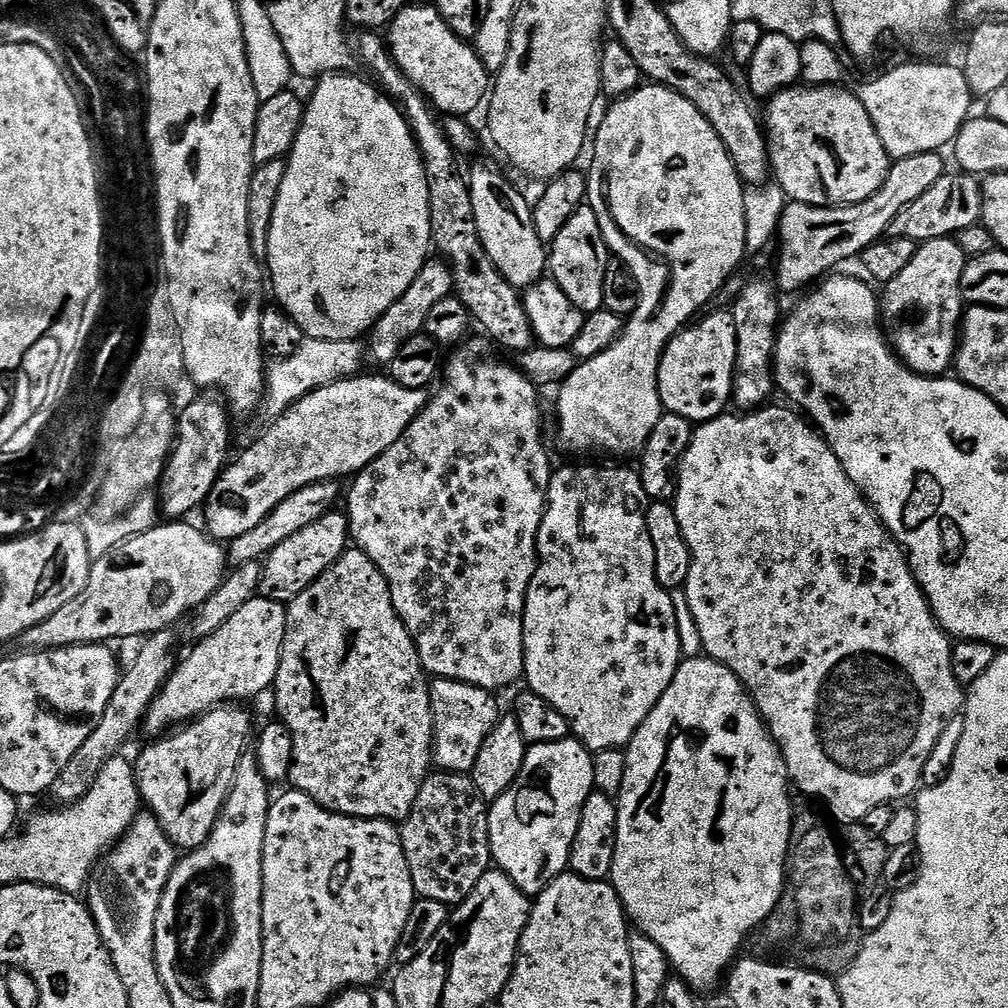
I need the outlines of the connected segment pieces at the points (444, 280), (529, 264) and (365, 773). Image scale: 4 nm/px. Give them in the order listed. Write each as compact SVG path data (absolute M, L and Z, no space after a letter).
M443 258L427 260L422 270L418 270L418 278L410 282L410 290L406 290L406 294L402 294L402 298L398 298L398 302L394 302L394 306L390 306L390 310L386 310L386 314L372 325L366 340L367 359L380 366L387 366L394 358L394 354L402 350L403 344L424 332L424 323L431 308L438 306L438 302L453 295L453 292L452 269L449 268L448 261Z
M476 168L467 173L470 198L474 202L474 222L490 262L518 290L526 290L545 275L548 248L538 238L532 221L532 208L527 200L496 168Z
M352 546L339 556L334 566L330 566L330 570L326 570L313 584L306 586L306 590L302 590L298 598L289 600L286 607L288 609L286 634L274 693L276 692L276 708L280 711L279 719L290 730L294 738L294 758L288 771L291 787L295 791L305 792L314 803L327 808L329 812L338 812L342 816L357 816L360 820L403 822L410 814L414 806L414 798L418 798L418 790L422 790L422 782L430 775L430 769L434 764L432 759L432 703L428 693L429 677L420 665L418 650L402 618L394 610L394 602L390 598L390 586L386 578L378 570L378 566L370 562L366 553Z

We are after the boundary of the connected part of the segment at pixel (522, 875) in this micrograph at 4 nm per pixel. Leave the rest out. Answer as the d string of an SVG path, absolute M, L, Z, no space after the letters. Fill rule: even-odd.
M575 738L560 741L558 751L560 764L525 762L510 790L491 801L488 810L492 863L509 876L518 890L522 890L530 898L539 896L551 880L558 878L568 868L574 834L578 834L578 818L582 814L586 798L594 790L593 753Z

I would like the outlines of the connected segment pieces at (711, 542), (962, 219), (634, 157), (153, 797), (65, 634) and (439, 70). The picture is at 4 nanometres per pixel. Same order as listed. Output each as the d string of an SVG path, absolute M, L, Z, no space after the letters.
M768 407L736 414L740 416L715 416L692 433L690 446L680 463L680 474L676 477L674 501L678 526L682 530L682 538L686 538L692 559L683 590L690 602L690 614L694 614L694 622L698 622L698 634L702 634L707 659L726 666L744 685L772 739L780 747L791 783L795 787L797 784L806 795L825 800L832 807L831 815L835 819L860 822L866 814L870 814L870 810L874 810L874 806L907 801L904 799L921 787L924 767L936 743L943 738L948 723L961 715L966 688L958 682L951 669L953 641L936 620L900 543L888 533L871 504L854 486L842 462L838 462L834 450L828 447L828 441L819 431L791 407Z
M945 174L938 178L938 182L934 182L934 186L930 186L930 190L926 190L926 194L921 194L917 200L910 202L910 206L902 206L902 210L898 210L898 215L890 222L887 235L917 242L946 240L981 223L984 197L981 181L975 175L957 175Z
M645 83L628 96L619 97L616 104L604 116L600 129L595 129L596 145L592 148L592 165L586 168L586 179L588 181L588 195L586 203L598 214L598 226L602 226L604 243L607 251L615 259L620 260L634 274L636 285L640 291L638 306L627 317L620 336L609 348L602 350L600 356L577 363L576 368L567 376L564 383L559 385L560 392L560 444L569 448L572 452L605 452L608 456L628 456L643 452L654 426L658 426L662 415L662 405L658 394L658 366L664 353L664 347L671 342L672 337L685 327L701 311L703 304L708 303L716 296L716 291L732 276L732 271L743 262L748 252L746 242L746 214L744 213L744 194L746 185L736 173L730 154L726 146L722 146L722 138L714 134L714 126L698 114L698 110L682 94L674 90L664 88L660 84Z
M232 702L212 708L171 734L153 739L156 741L146 745L140 757L135 757L136 785L141 801L147 811L158 818L162 830L177 849L202 847L220 817L232 789L238 758L244 756L253 735L252 716L244 708L247 707Z
M160 522L146 534L132 536L106 554L92 561L92 573L86 582L86 590L78 598L70 598L62 610L54 610L50 618L38 622L22 637L22 644L28 650L46 648L68 648L71 644L103 644L112 640L124 640L127 636L147 638L163 628L173 627L183 621L188 611L199 609L218 590L224 580L230 561L225 545L213 540L207 531L195 528L192 522Z
M409 3L388 25L386 39L392 61L400 67L402 74L406 74L406 78L410 78L410 82L428 99L428 103L436 109L437 113L443 114L445 117L462 116L468 118L471 117L471 112L480 103L480 107L485 103L490 92L488 69L480 61L475 47L469 41L456 36L442 18L442 14L434 6L428 5L427 8L424 4Z

